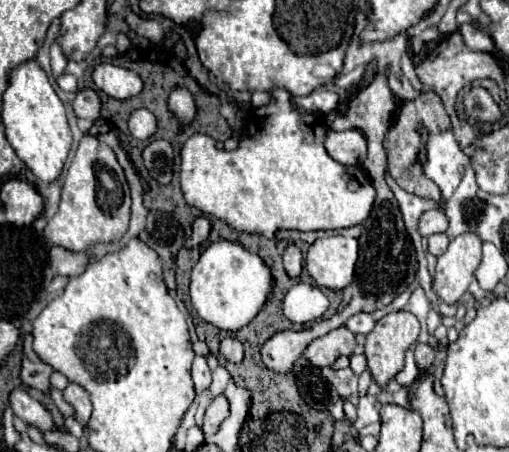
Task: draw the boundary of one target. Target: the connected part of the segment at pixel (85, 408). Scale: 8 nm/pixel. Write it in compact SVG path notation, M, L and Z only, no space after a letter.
M68 383L68 387L64 389L64 397L66 397L68 403L74 405L74 409L76 409L76 415L74 415L74 417L76 417L82 425L86 425L88 419L90 419L90 413L92 413L90 393L88 393L84 387L76 385L76 383Z

